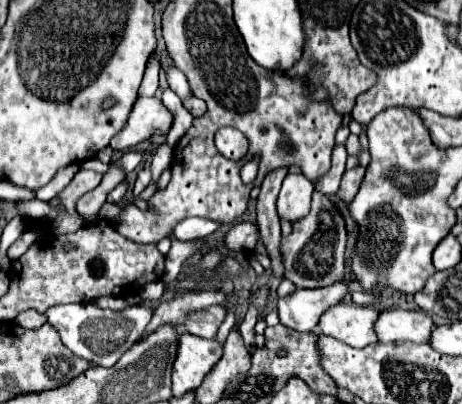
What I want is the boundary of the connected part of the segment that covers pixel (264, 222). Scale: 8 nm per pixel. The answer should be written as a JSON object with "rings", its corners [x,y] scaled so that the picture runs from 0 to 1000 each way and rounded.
{"rings":[[[604,416],[582,426],[565,455],[565,475],[556,490],[556,559],[578,614],[578,634],[587,644],[587,668],[595,688],[613,688],[613,644],[604,629],[608,599],[608,554],[595,525],[595,495],[608,465],[613,441],[621,436],[621,416]]]}

